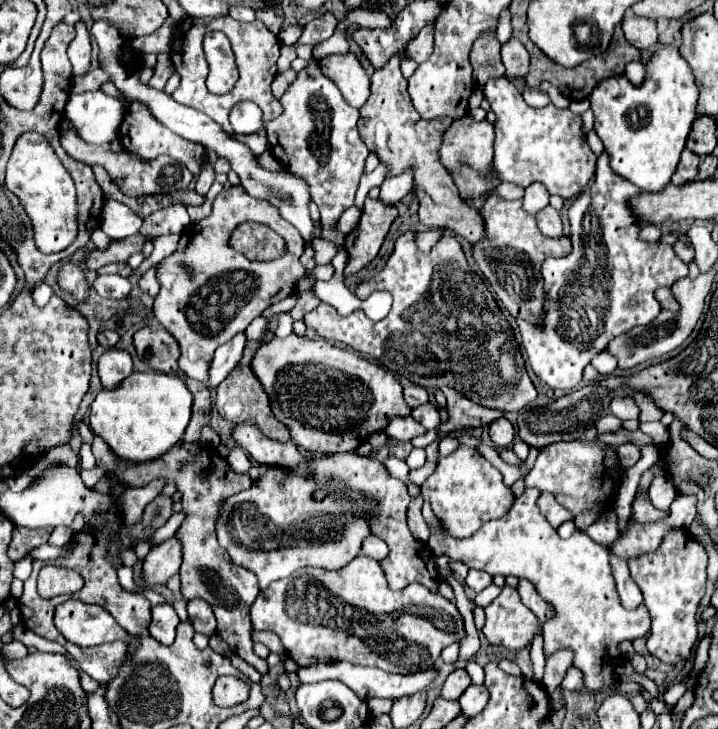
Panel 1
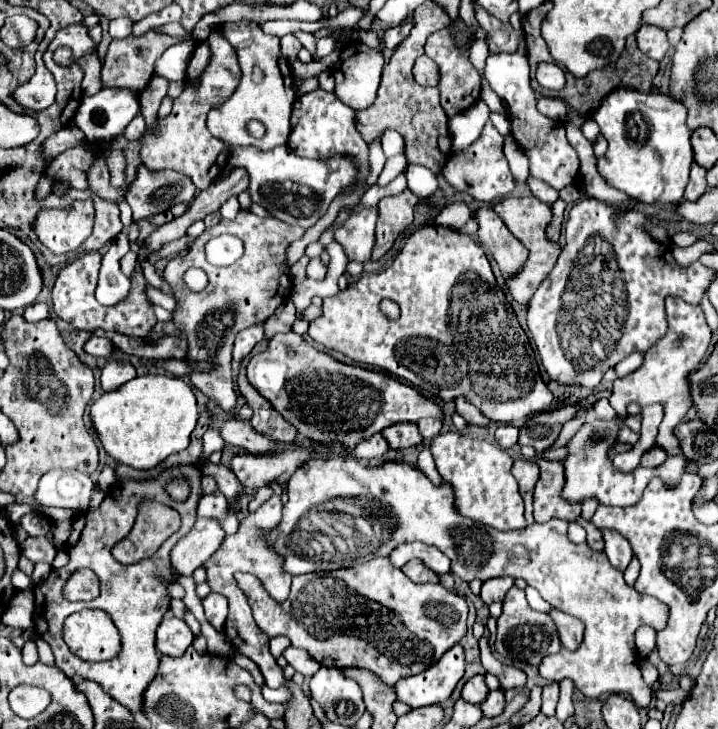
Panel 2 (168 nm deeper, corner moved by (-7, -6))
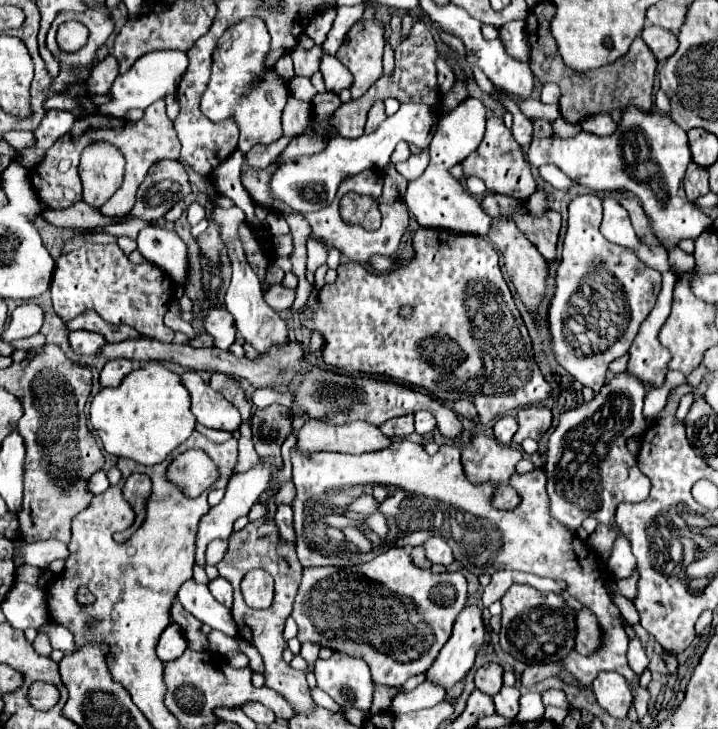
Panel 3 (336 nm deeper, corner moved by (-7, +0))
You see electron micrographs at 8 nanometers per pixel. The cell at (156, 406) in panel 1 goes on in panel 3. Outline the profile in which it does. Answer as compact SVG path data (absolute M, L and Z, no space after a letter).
M128 359L106 361L100 371L100 385L104 389L92 399L90 421L110 455L128 457L142 465L158 465L194 431L196 417L190 411L190 395L180 375L158 363L146 363L130 371L132 361Z

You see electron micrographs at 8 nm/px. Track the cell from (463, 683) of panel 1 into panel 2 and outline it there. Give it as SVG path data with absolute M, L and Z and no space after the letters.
M474 675L470 681L466 681L466 685L462 689L462 697L468 703L480 705L486 699L486 695L488 695L488 687L486 687L482 675Z

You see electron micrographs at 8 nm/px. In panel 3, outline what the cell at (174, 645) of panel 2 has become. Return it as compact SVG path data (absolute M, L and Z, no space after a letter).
M170 623L164 633L160 635L160 641L158 641L158 647L156 647L156 653L158 653L158 659L162 663L168 663L168 661L174 661L178 659L188 647L188 641L186 641L186 635L184 631L176 625L176 623Z

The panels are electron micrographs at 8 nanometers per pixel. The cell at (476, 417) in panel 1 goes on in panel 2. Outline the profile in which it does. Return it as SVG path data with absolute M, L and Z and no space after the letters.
M460 397L454 401L456 403L456 411L470 423L470 425L482 425L482 427L488 427L490 425L490 419L482 415L482 411L478 411L468 399Z

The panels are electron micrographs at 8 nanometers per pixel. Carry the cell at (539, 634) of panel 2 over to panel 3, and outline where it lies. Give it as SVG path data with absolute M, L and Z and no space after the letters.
M512 585L502 597L500 645L506 653L526 665L548 665L566 657L574 649L576 611L560 595L544 595L528 585Z

